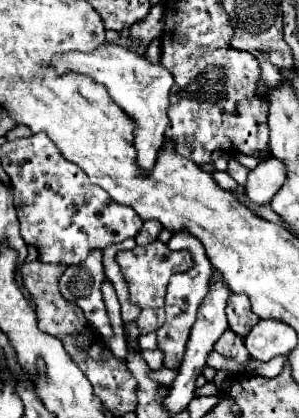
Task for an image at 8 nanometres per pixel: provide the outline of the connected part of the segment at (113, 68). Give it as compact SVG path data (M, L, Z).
M105 45L95 49L93 53L81 53L81 51L57 53L51 59L51 67L55 69L57 75L65 75L73 71L73 73L89 75L95 83L105 85L113 103L117 103L123 109L123 113L135 121L135 129L133 129L133 137L135 137L133 143L137 149L135 161L147 175L157 161L157 153L165 141L163 133L169 125L167 107L169 107L169 89L173 85L171 73L163 69L159 63L151 63L147 57L137 57L137 53L129 53L129 49L123 45Z

